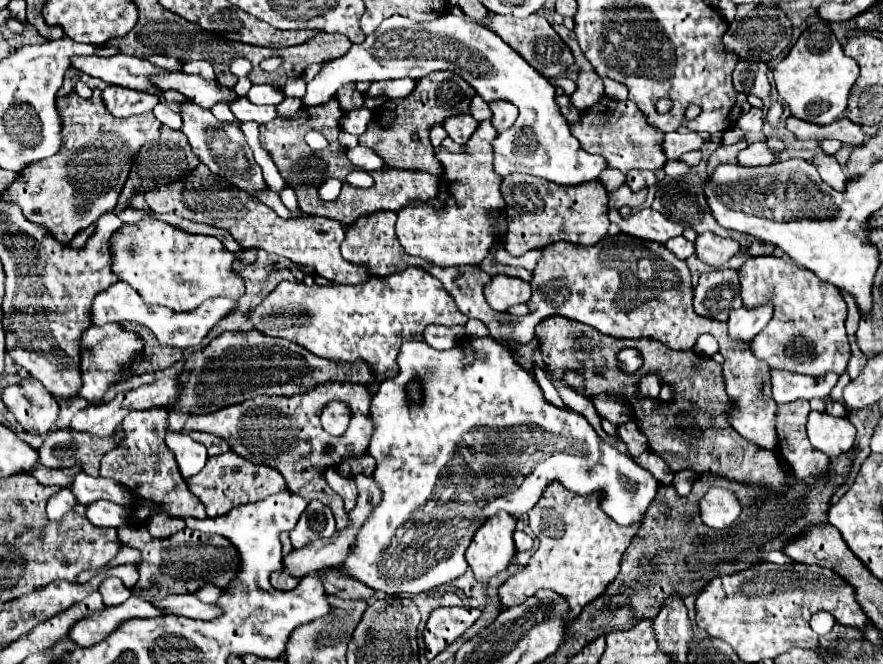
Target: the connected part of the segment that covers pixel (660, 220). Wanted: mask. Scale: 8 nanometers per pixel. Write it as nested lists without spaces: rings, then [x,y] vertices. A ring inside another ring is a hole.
[[[646,208],[628,218],[620,218],[616,224],[618,224],[620,232],[626,236],[632,236],[638,240],[660,242],[660,244],[682,234],[682,226],[670,222],[666,216],[662,216],[660,212],[656,212],[652,208]]]

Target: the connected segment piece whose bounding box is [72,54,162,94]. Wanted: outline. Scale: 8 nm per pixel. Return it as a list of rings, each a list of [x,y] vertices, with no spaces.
[[[118,54],[112,58],[102,58],[102,56],[78,56],[72,62],[72,68],[76,68],[82,74],[100,78],[108,84],[132,88],[138,92],[148,92],[156,94],[158,90],[150,84],[148,76],[154,72],[162,72],[160,68],[152,66],[150,62],[128,56],[128,54]]]

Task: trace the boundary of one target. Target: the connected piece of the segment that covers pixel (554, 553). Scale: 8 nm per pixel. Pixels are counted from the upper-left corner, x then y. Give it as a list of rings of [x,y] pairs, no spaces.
[[[558,482],[550,484],[544,496],[530,512],[530,528],[538,536],[540,546],[532,554],[530,562],[516,574],[512,574],[500,588],[498,598],[504,608],[522,604],[534,596],[536,590],[548,588],[566,598],[568,616],[566,622],[578,618],[582,608],[596,600],[606,586],[620,572],[620,558],[640,526],[620,526],[612,522],[598,506],[598,496],[578,496],[568,492]]]

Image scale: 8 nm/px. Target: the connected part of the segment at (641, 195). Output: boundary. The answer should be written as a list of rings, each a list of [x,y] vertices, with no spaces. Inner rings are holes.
[[[624,184],[624,186],[620,186],[616,192],[612,192],[610,194],[610,202],[608,202],[608,208],[610,210],[620,210],[622,206],[640,206],[642,202],[646,200],[646,190],[642,190],[642,192],[632,192],[630,188],[628,188],[628,184]]]

